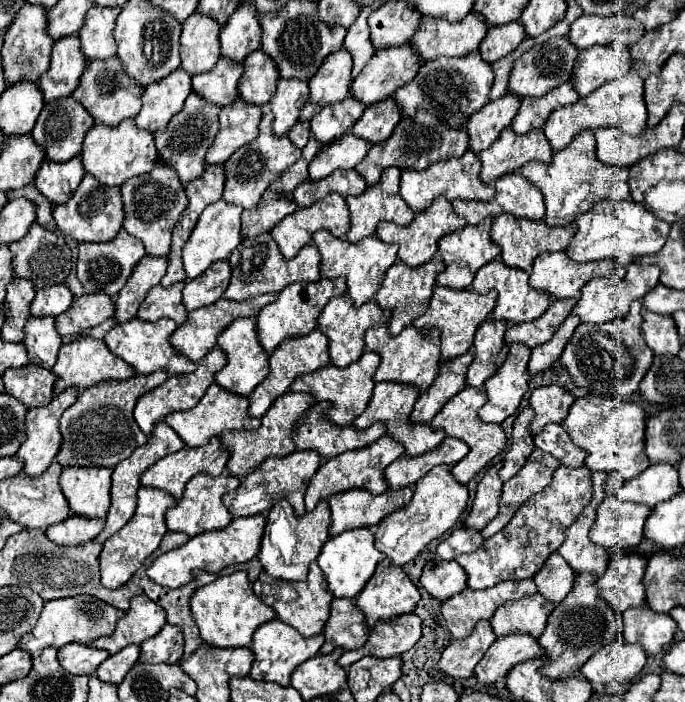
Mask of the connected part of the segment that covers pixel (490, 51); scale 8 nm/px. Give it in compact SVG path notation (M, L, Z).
M519 22L493 26L487 30L487 36L481 40L479 54L485 62L493 64L499 58L511 54L521 44L523 38L525 38L525 34L523 34L523 28L519 26Z

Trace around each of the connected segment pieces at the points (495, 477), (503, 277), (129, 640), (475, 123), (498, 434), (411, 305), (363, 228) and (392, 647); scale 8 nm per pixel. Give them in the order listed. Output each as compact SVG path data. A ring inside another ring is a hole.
M501 462L491 466L485 472L485 476L481 478L481 482L477 484L477 494L475 494L471 512L465 520L465 528L483 530L487 526L487 522L497 514L501 488L503 488L503 482L499 478L499 468L501 468Z
M499 258L489 262L487 266L483 266L475 274L471 288L475 292L479 292L479 294L487 294L489 290L497 290L499 296L497 296L497 304L495 304L495 310L493 310L491 318L493 320L503 320L509 326L515 326L515 324L521 324L521 322L531 322L531 320L539 318L549 308L547 294L539 294L537 290L531 290L527 272L521 272L521 270L515 270L515 268L507 268L507 266L503 266L503 262Z
M147 596L131 598L131 608L117 622L117 628L111 636L95 640L91 646L99 650L107 650L109 654L117 654L129 644L141 644L147 638L155 636L165 624L165 610L157 606Z
M505 94L503 98L483 106L483 110L477 110L471 116L471 122L467 122L469 150L475 154L487 150L499 138L499 134L511 126L519 112L519 104L521 98L515 98L515 94Z
M465 386L459 394L455 394L441 410L439 414L433 418L431 428L433 430L443 430L447 436L459 438L469 446L469 454L451 468L453 478L459 484L467 484L469 480L475 478L475 474L479 470L483 470L503 448L505 448L505 432L499 424L485 424L483 420L479 420L477 410L487 402L487 396L481 390L471 390L469 386Z
M433 258L431 262L419 266L419 268L409 268L407 264L403 262L397 262L393 264L385 278L383 278L383 284L381 288L377 290L377 294L373 296L373 300L381 306L381 308L391 308L391 320L387 324L389 328L389 334L395 336L399 334L403 328L411 326L411 322L421 316L427 306L429 306L429 298L433 294L433 286L435 286L435 280L437 280L437 274L445 270L445 264L439 260L439 258Z
M387 168L381 176L381 182L373 188L369 186L361 198L351 198L347 196L345 202L347 202L347 208L349 208L349 220L351 220L351 228L347 230L345 234L345 240L347 242L359 242L361 238L365 236L371 236L377 228L379 222L387 220L387 222L395 222L395 224L409 224L413 218L415 218L415 212L405 204L405 200L401 198L399 194L399 168Z
M403 614L399 618L393 618L391 622L379 622L371 630L369 640L357 650L343 652L337 664L341 668L349 668L363 656L375 658L399 656L407 652L419 638L421 638L421 620L415 614Z

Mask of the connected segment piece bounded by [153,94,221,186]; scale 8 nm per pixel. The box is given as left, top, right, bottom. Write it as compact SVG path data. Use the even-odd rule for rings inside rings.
M191 94L183 106L183 110L179 114L175 114L169 122L169 126L163 132L155 132L155 144L159 150L159 158L177 170L177 176L181 180L181 184L185 186L187 182L195 180L199 172L205 170L203 158L207 152L207 146L211 146L215 134L217 134L217 114L219 114L219 106L205 102L203 98L199 98L197 94Z

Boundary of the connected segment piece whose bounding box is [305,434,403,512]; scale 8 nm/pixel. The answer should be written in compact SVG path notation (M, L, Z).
M385 434L379 440L375 440L373 444L369 444L367 448L343 452L343 454L331 458L331 460L323 462L321 468L311 478L309 488L307 488L307 494L305 494L307 512L313 512L315 506L319 504L319 500L327 500L329 496L337 494L337 492L345 492L345 490L353 490L353 488L363 488L363 490L369 490L371 494L385 492L387 490L387 484L385 484L385 478L383 478L383 470L393 460L397 460L401 454L403 454L403 446L399 446L393 438L389 438Z

